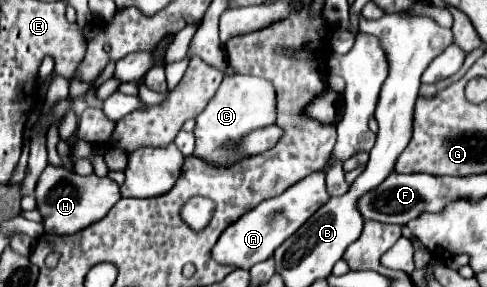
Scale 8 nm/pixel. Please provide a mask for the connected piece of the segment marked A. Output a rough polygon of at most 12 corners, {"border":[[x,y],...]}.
{"border":[[312,173],[232,223],[212,249],[222,265],[268,259],[326,201]]}

